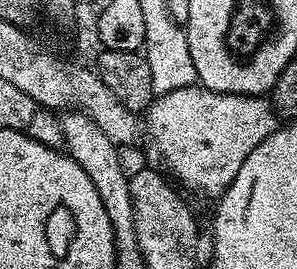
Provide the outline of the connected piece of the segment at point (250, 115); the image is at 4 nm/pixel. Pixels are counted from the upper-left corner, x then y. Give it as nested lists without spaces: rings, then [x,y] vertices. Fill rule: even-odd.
[[[194,84],[156,97],[145,114],[145,132],[179,181],[219,196],[232,184],[245,158],[275,131],[275,116],[268,99],[211,91]]]

